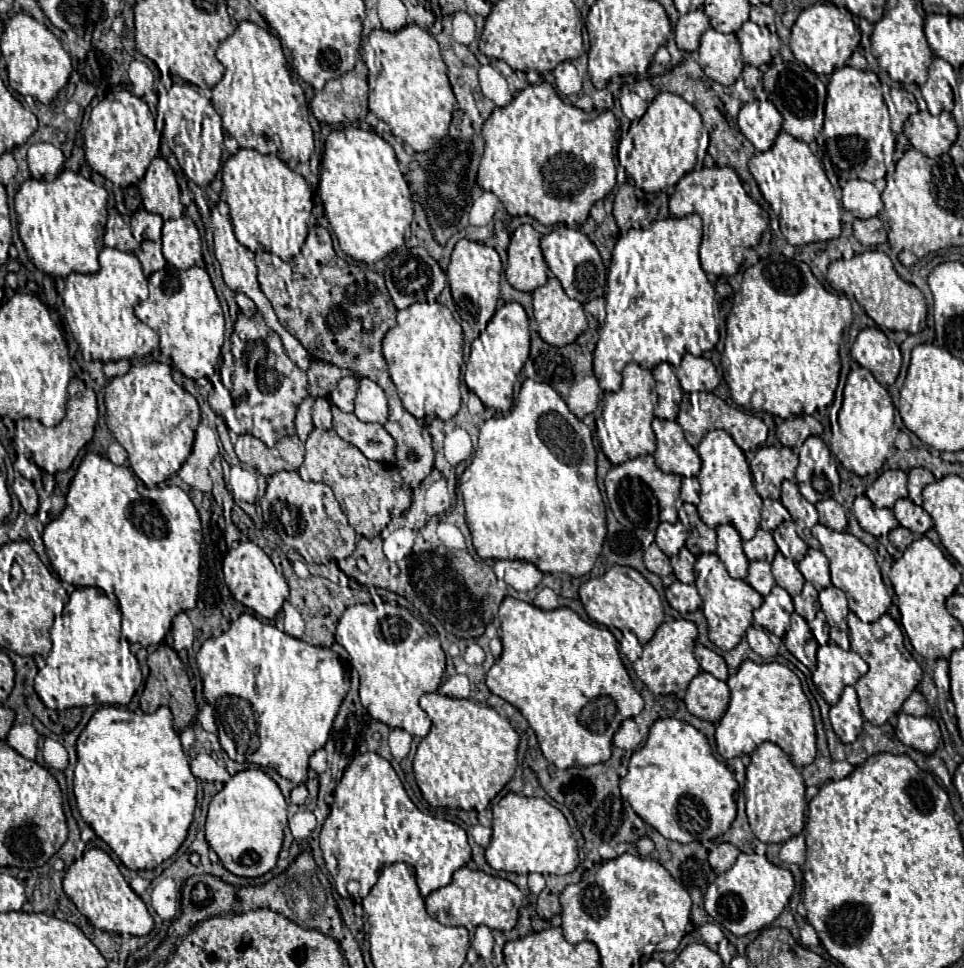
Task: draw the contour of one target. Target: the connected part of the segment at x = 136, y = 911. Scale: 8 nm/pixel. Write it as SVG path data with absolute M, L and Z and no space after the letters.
M100 848L86 850L84 856L66 870L62 886L66 896L76 904L76 908L90 920L92 926L100 930L130 936L146 936L154 928L154 920L146 904L140 900L138 894L134 894L130 884L120 874L116 862Z

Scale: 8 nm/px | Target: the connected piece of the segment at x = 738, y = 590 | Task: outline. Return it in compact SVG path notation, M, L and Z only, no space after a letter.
M702 554L694 564L696 574L696 588L702 596L702 612L708 620L710 640L720 650L732 650L744 636L746 628L752 624L752 610L758 608L764 598L744 580L734 580L726 572L724 564L716 554Z

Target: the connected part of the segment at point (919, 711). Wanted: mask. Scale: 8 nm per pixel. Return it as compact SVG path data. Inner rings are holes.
M914 690L908 696L908 700L902 704L902 712L910 714L910 716L924 716L928 712L928 702L918 690Z

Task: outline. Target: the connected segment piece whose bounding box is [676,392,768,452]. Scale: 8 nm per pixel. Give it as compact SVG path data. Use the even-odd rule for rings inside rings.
M696 392L696 396L694 396L694 394L684 394L676 422L682 426L686 440L688 440L694 448L696 448L698 442L702 440L702 434L706 434L708 430L714 430L714 428L726 430L726 432L732 436L732 440L734 440L744 452L756 450L758 446L762 446L762 444L766 442L766 436L768 436L768 426L762 422L762 418L758 418L758 416L754 416L754 414L746 414L746 412L740 410L740 408L732 408L732 406L728 406L722 398L718 398L718 396L710 394L710 392Z

